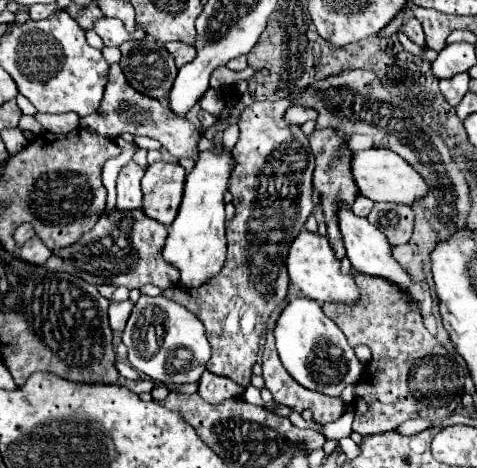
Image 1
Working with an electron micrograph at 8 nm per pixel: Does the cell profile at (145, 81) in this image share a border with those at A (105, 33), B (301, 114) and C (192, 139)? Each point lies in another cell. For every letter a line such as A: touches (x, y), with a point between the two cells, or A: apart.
A: touches (133, 40)
B: apart
C: touches (135, 88)

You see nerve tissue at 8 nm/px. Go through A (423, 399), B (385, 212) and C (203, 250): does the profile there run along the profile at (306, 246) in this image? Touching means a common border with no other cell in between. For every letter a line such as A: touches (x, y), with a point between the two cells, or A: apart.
A: touches (349, 303)
B: apart
C: apart

